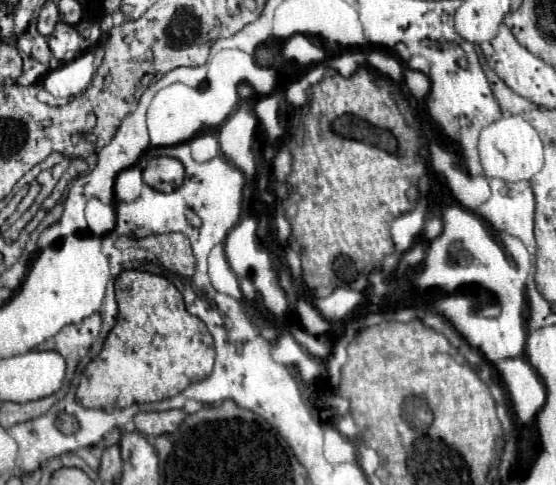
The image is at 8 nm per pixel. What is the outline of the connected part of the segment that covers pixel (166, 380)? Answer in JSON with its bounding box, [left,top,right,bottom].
[77,270,215,412]

